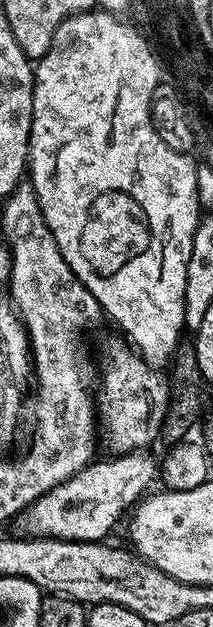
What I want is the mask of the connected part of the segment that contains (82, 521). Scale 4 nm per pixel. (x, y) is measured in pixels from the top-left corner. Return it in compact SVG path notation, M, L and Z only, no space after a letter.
M139 449L109 459L90 462L87 468L63 484L57 484L34 504L22 518L22 529L32 537L55 537L65 541L106 540L111 529L149 491L151 483L160 476L161 463L152 450Z

